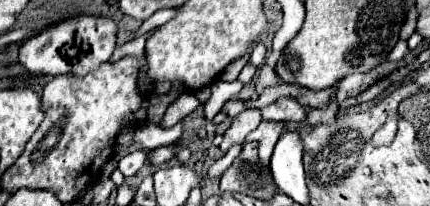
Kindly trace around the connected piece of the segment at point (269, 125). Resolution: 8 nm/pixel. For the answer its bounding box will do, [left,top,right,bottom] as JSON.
[247,120,283,164]

